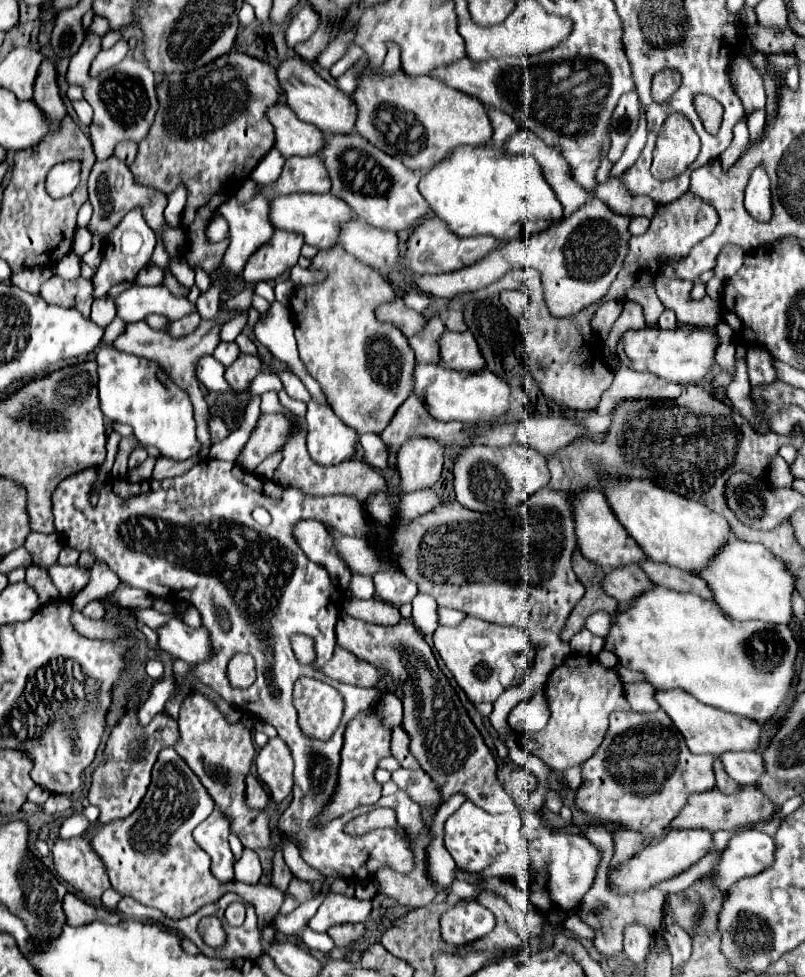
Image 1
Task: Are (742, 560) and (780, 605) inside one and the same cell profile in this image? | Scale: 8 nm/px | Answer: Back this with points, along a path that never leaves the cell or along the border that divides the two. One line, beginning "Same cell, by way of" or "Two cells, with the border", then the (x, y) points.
Same cell, by way of (753, 576)

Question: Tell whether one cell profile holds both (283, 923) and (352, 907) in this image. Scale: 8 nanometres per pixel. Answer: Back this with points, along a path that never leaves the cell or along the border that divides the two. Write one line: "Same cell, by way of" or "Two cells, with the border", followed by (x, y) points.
Two cells, with the border (308, 927), (309, 920), (315, 915), (315, 912), (317, 912), (318, 907), (323, 903), (327, 894), (330, 894), (331, 892)

